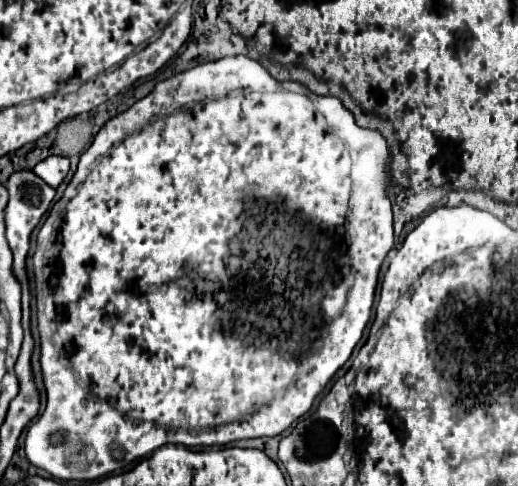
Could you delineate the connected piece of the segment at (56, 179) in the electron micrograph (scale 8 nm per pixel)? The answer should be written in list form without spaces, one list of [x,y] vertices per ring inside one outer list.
[[[52,155],[44,161],[40,161],[36,167],[34,167],[34,173],[44,179],[48,185],[52,185],[54,189],[66,179],[68,175],[68,169],[70,169],[70,161],[68,157],[62,157],[62,155]]]

